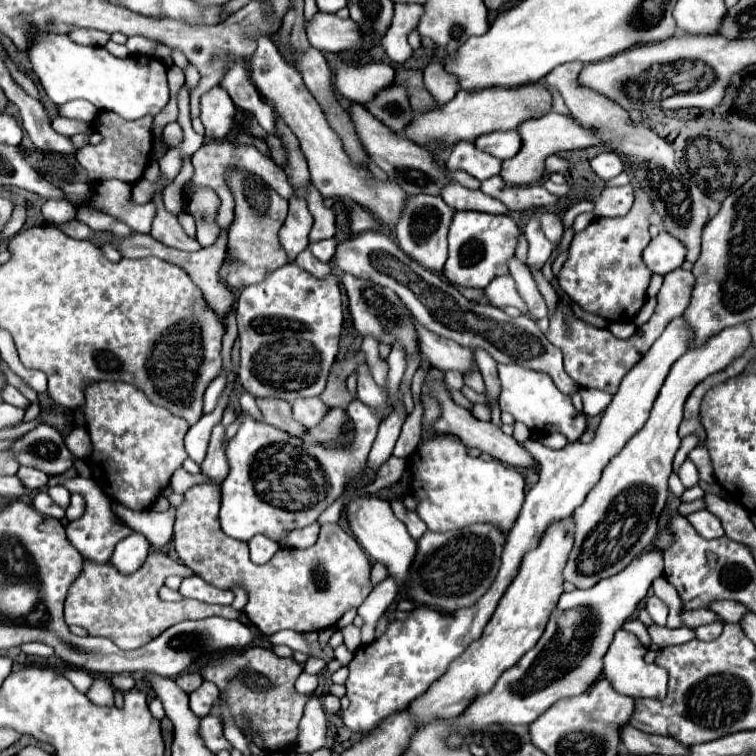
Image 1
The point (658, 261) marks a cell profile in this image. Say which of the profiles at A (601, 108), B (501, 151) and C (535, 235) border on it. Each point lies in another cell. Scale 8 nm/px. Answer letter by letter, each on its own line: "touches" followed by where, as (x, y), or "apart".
A: touches (675, 237)
B: apart
C: apart

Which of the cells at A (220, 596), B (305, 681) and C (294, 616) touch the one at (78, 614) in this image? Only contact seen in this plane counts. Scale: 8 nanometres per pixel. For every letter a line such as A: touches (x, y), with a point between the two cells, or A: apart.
A: touches (206, 602)
B: apart
C: touches (186, 566)

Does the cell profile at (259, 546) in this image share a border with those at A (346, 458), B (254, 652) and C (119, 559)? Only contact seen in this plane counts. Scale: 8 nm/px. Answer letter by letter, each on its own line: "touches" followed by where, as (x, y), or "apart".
A: touches (265, 535)
B: apart
C: apart

